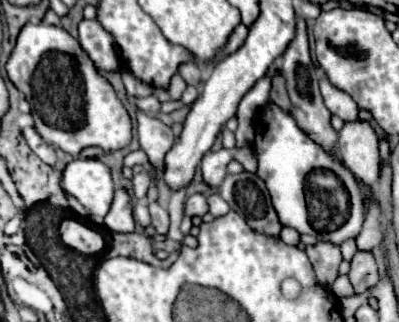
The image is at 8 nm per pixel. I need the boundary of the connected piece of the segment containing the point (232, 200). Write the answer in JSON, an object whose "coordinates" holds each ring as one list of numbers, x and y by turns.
{"coordinates":[[243,171,227,175,219,187,219,193,253,231,279,239,283,225,273,209,265,183,255,173]]}

